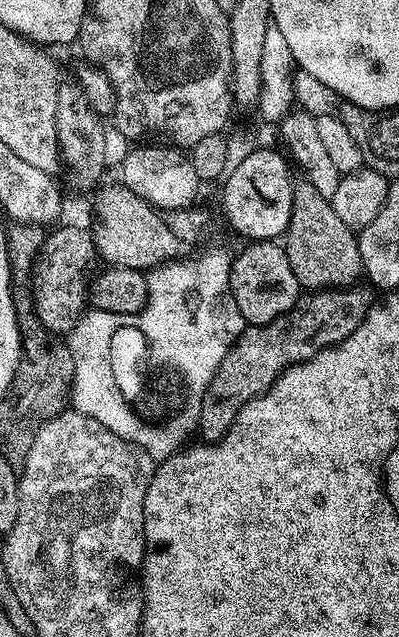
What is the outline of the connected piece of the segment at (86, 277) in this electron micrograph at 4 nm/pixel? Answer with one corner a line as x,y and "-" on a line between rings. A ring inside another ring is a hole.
63,226
56,228
61,228
61,230
53,229
47,235
39,254
36,255
35,266
32,267
32,296
36,302
36,315
40,323
50,333
57,336
67,335
68,331
78,324
80,315
85,313
86,299
90,294
90,273
88,274
88,269
91,268
92,261
97,261
98,258
92,235
85,227
83,230
80,226

